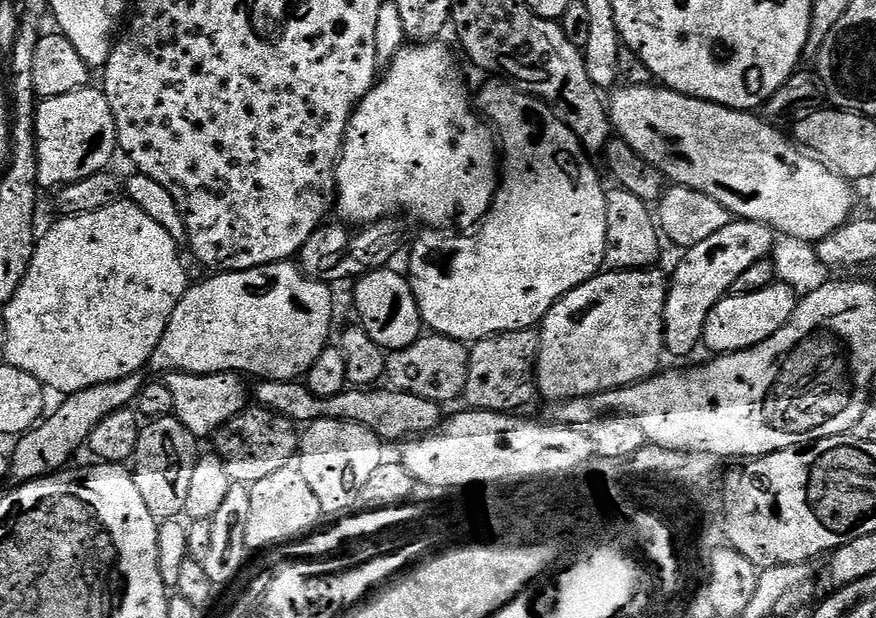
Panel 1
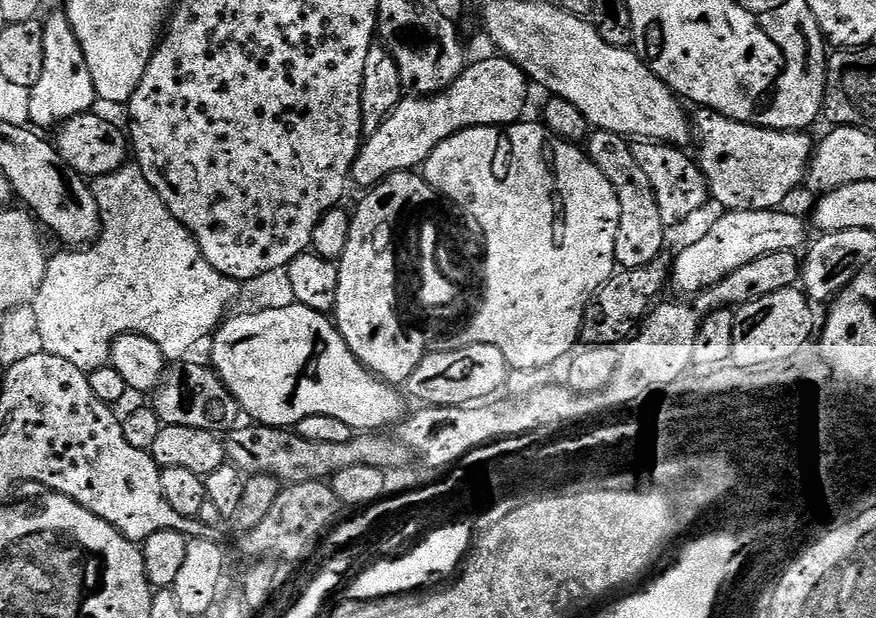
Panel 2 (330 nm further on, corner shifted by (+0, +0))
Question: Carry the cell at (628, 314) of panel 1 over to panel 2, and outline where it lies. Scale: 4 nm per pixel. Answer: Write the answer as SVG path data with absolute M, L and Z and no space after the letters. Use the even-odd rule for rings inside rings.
M738 210L737 212L729 212L725 211L723 214L724 216L720 216L717 218L716 221L712 224L712 229L709 230L705 236L700 236L697 238L693 244L688 244L685 246L684 249L681 250L680 253L675 253L674 256L674 263L672 266L672 270L670 273L670 284L671 287L676 287L678 291L677 293L680 294L695 294L701 292L703 288L708 288L714 282L718 282L722 278L726 278L726 274L730 274L730 270L738 270L738 266L746 266L746 262L754 262L754 258L762 258L762 254L776 254L778 252L796 252L797 250L803 249L805 247L806 241L809 239L808 236L808 228L810 232L810 224L807 219L804 220L800 216L795 216L792 212L784 212L785 210Z

